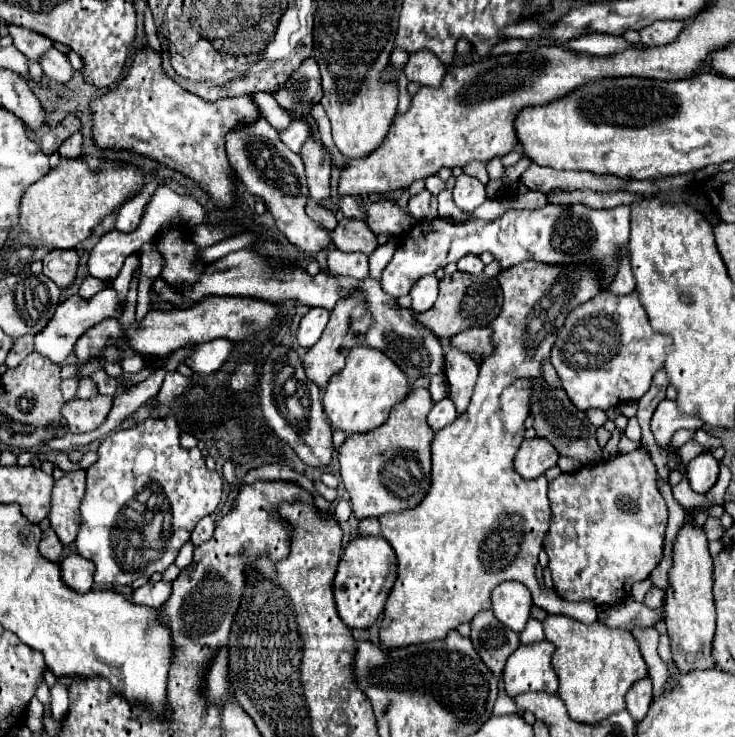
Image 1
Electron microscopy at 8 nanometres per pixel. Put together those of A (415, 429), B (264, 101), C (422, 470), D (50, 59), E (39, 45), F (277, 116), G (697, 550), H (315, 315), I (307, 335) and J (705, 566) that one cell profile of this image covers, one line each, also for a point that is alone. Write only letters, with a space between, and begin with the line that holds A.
A C
B F
D
E
G J
H I

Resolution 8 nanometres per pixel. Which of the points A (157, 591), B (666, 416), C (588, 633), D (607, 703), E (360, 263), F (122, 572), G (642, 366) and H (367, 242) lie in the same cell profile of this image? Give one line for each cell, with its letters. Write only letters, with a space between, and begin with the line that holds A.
A
B
C D
E
F
G
H

